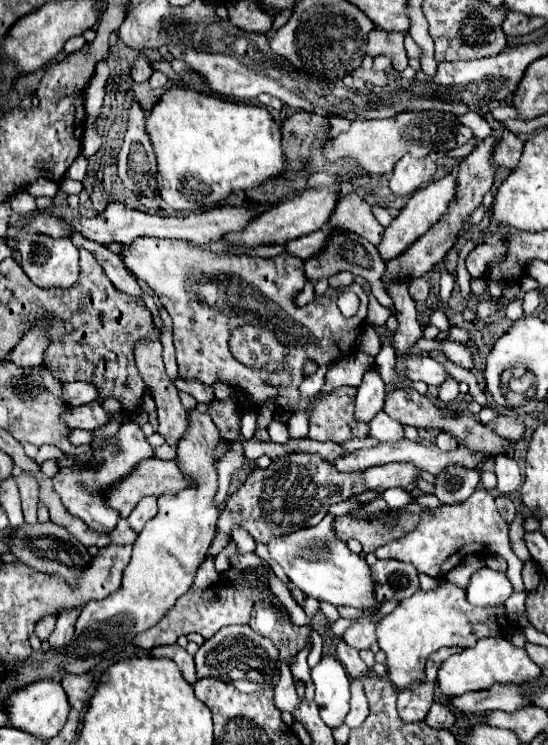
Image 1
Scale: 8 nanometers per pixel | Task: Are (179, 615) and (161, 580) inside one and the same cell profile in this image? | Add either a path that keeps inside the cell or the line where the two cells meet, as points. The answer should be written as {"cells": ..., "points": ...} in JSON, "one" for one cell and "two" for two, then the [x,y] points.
{"cells":"two","points":[[133,643],[137,635],[158,624],[174,607],[176,600],[191,589]]}

